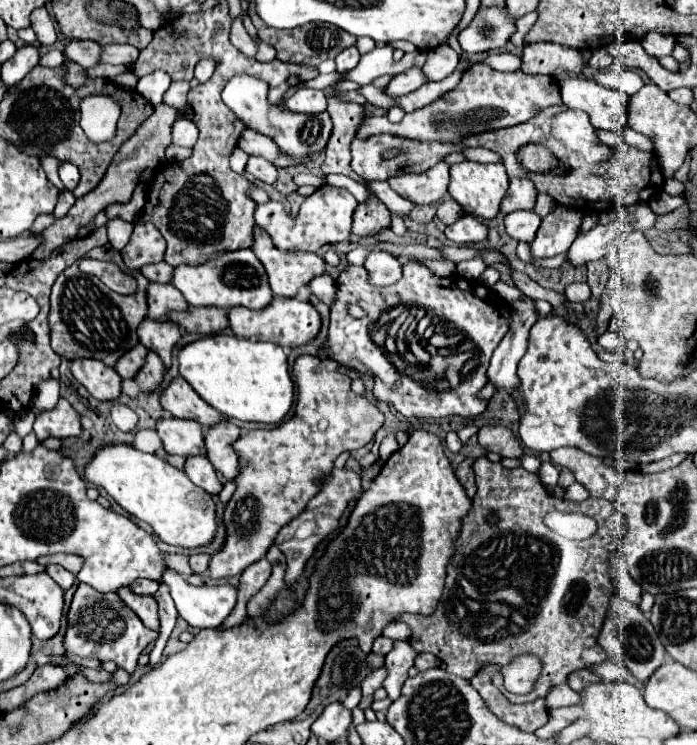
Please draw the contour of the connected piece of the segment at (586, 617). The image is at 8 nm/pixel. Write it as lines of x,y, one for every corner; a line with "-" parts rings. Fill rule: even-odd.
480,457
474,461
472,469
478,491
472,499
472,509
468,511
466,519
462,519
462,527
454,543
456,549
448,563
446,589
436,605
436,611
432,615
402,613
398,619
410,627
412,635
408,643
416,653
434,653
438,659
448,663
452,675
462,679
472,679
486,663
508,665
518,655
536,655
542,661
542,673
536,679
532,693
514,695
506,691
500,673
496,673
492,679
492,683
502,693
508,693
506,697
512,703
528,703
536,697
546,697
550,687
566,683
566,677
572,671
606,659
606,653
602,647
598,647
596,637
604,623
610,597
616,589
608,569
608,553
618,547
624,535
624,517
610,501
604,499
588,497
582,503
554,499
544,489
544,485
540,485
540,479
534,473
524,471
524,467
508,471
500,463
492,463
486,457
-
492,511
498,515
496,527
486,523
486,515
-
550,511
588,515
598,523
598,531
586,541
570,541
568,537
562,537
544,525
544,517

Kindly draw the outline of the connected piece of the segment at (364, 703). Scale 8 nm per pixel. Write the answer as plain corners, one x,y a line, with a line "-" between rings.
380,667
380,669
376,669
376,671
372,671
364,681
362,681
362,701
360,701
360,707
362,709
366,709
372,701
372,693
378,689
378,687
382,687
382,683
384,683
384,679
386,679
386,667

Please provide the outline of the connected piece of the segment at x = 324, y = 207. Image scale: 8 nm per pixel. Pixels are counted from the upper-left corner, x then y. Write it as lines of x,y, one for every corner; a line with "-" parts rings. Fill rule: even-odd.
322,185
318,191
314,191
310,197
306,197
296,219
288,217
284,207
276,201
256,205
254,219
256,219
258,227
262,227
266,233
270,233
276,247
290,249
290,251
316,253
316,249
324,243
348,239
350,225
352,225
352,213
354,213
356,205
358,203
350,191
340,189
340,187
332,187
332,185

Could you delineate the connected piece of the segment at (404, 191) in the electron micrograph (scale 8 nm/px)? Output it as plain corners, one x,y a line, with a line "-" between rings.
438,163
424,173
406,173
386,179
388,185
402,197
408,197
416,205
440,201
448,189
448,163

